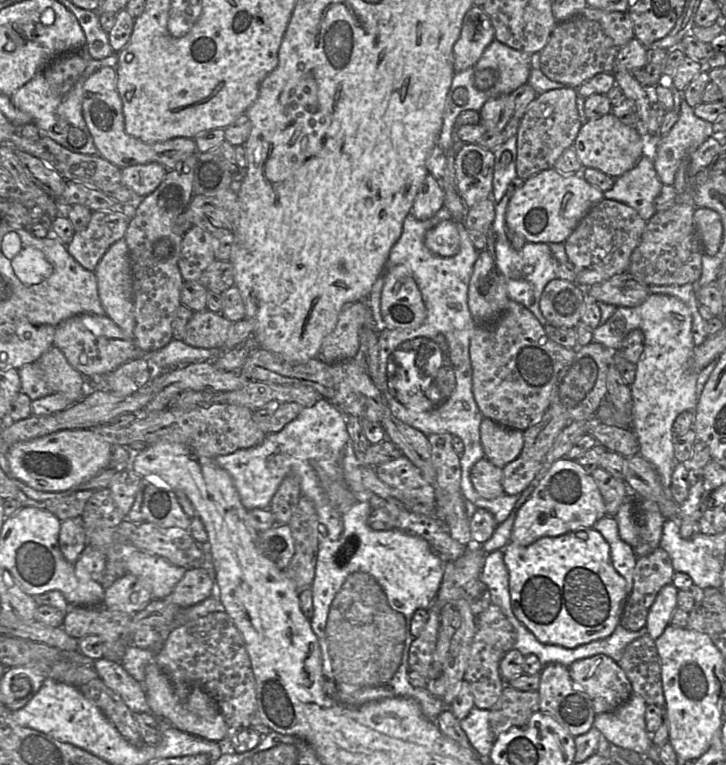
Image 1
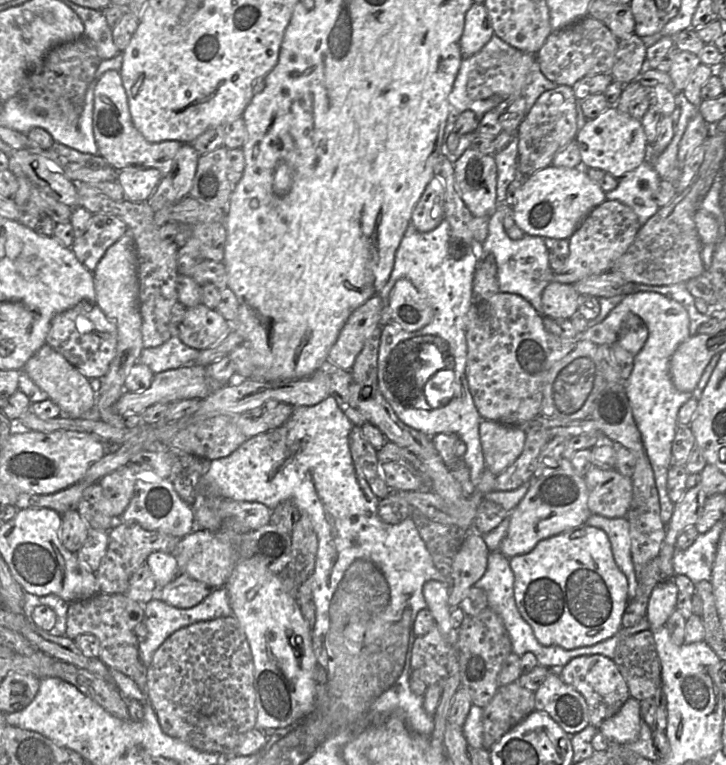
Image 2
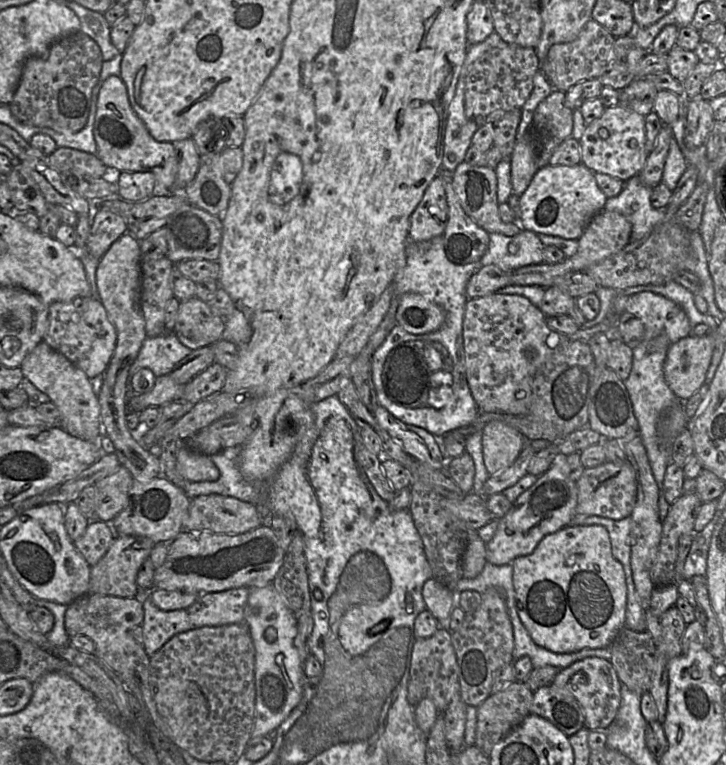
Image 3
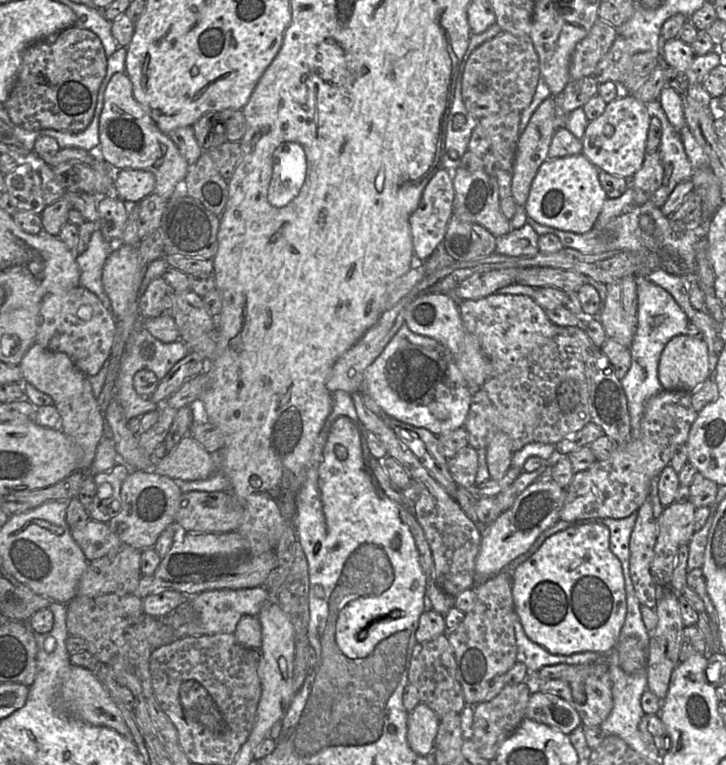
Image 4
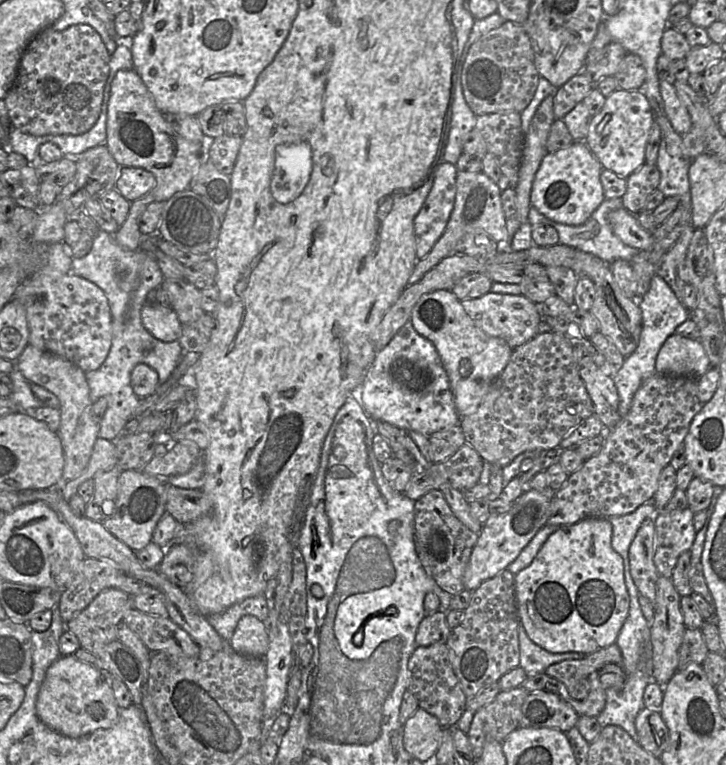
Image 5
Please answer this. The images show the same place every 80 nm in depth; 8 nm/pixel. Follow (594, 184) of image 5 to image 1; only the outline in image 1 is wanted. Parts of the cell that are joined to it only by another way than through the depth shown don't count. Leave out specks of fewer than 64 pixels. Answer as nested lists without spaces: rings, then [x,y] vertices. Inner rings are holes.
[[[554,168],[542,170],[525,180],[509,200],[505,215],[506,226],[528,242],[565,242],[588,211],[602,199],[604,192],[586,181],[582,173],[562,174]]]

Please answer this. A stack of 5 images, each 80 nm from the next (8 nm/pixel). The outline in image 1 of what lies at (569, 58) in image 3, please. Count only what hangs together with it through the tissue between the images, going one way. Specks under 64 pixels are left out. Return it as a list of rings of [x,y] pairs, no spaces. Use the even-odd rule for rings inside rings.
[[[574,16],[558,22],[548,43],[540,51],[540,67],[543,74],[566,87],[578,88],[582,83],[599,73],[612,73],[619,48],[607,36],[601,25],[585,17]]]

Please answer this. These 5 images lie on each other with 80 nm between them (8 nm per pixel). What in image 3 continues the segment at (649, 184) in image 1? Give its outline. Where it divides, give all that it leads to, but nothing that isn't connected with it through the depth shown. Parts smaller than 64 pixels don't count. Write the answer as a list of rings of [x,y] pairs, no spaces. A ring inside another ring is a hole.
[[[636,174],[625,181],[617,196],[607,198],[605,209],[623,214],[631,223],[630,242],[647,237],[666,217],[666,207],[656,208],[652,205],[652,190]]]

